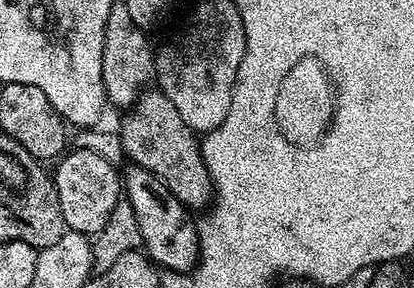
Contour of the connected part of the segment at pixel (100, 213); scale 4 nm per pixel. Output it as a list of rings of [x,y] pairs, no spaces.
[[[80,149],[71,151],[56,164],[58,165],[57,175],[55,174],[57,204],[61,206],[66,228],[70,232],[96,237],[103,229],[103,225],[107,225],[107,217],[111,217],[111,209],[115,209],[117,200],[122,198],[123,179],[119,171],[117,173],[116,169],[108,163],[110,160],[106,156]]]

